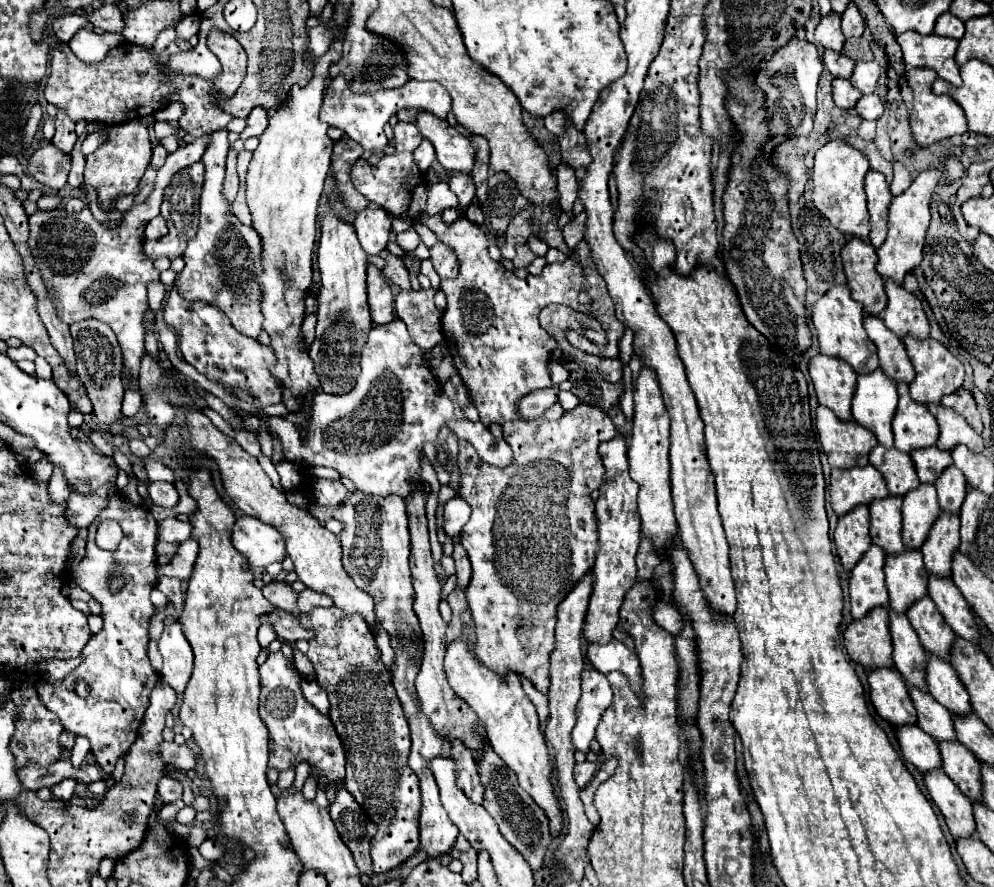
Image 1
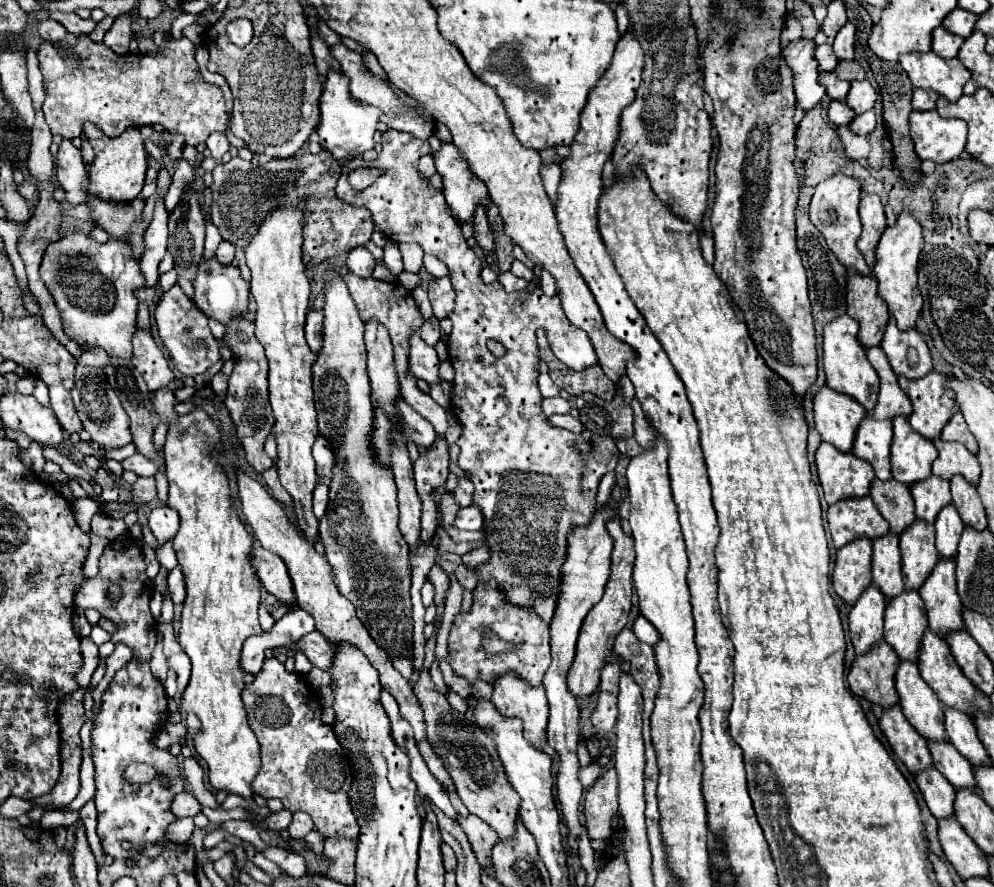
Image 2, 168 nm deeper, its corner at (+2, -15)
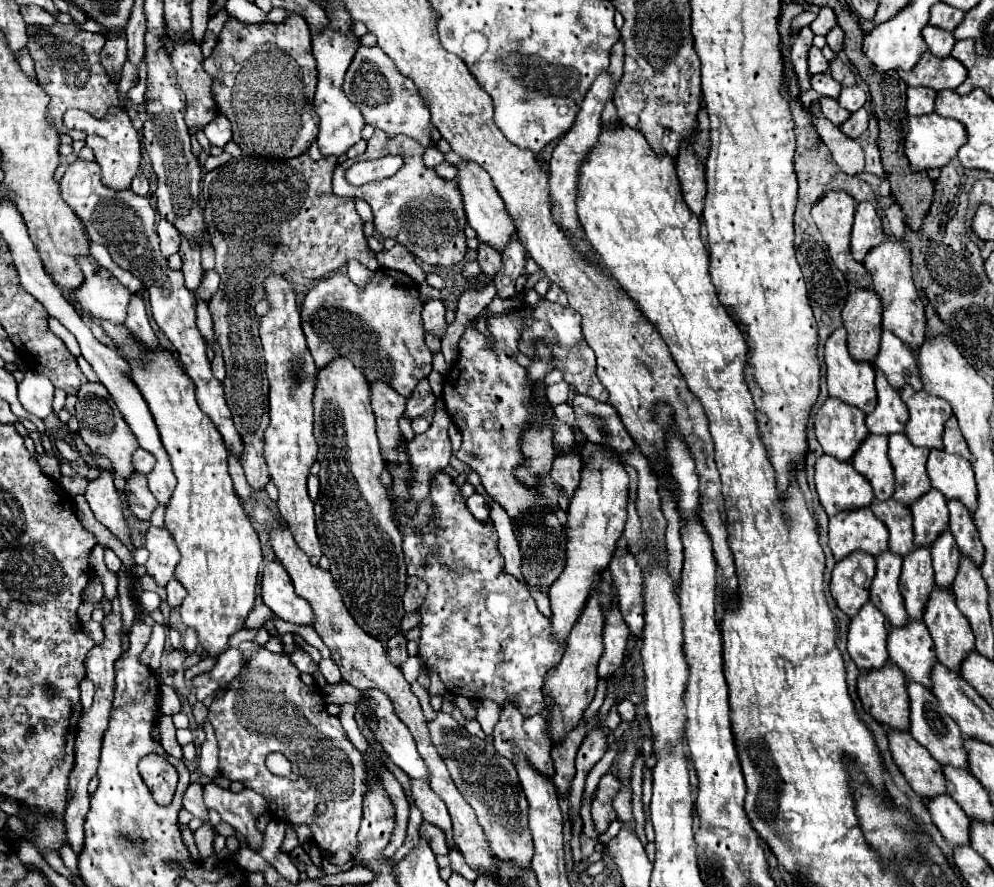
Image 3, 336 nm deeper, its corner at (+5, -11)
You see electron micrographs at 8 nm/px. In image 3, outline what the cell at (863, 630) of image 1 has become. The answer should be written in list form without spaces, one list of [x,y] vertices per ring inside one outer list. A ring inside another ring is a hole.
[[[893,661],[859,675],[857,693],[863,709],[893,729],[907,729],[907,679]]]

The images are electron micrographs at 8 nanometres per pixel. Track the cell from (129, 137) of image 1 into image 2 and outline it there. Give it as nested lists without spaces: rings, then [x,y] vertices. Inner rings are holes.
[[[84,123],[82,129],[96,153],[94,163],[90,165],[88,191],[106,201],[116,201],[116,203],[132,201],[142,191],[146,175],[146,151],[140,131],[136,127],[128,127],[118,137],[106,137],[98,127],[94,127],[94,123]]]

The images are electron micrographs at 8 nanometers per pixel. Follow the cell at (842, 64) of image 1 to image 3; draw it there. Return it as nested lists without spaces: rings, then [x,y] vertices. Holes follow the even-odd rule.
[[[821,73],[821,75],[811,75],[811,85],[819,95],[837,99],[841,85],[831,77],[831,73]]]

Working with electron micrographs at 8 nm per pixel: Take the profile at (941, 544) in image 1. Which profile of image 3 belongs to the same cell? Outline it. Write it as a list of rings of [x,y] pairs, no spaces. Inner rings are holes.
[[[935,585],[931,595],[929,595],[929,601],[927,601],[927,607],[923,611],[923,621],[933,637],[933,645],[935,645],[935,651],[937,651],[937,659],[947,665],[949,669],[955,669],[959,671],[963,659],[967,657],[967,653],[973,649],[973,643],[975,643],[975,637],[973,637],[973,631],[967,623],[967,617],[961,615],[961,611],[957,609],[955,605],[955,597],[951,595],[951,591]]]

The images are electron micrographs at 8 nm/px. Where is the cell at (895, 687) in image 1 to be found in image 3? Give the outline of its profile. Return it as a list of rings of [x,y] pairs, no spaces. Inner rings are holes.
[[[891,729],[889,731],[889,749],[895,765],[905,775],[907,783],[923,799],[931,799],[939,793],[945,793],[945,779],[941,765],[931,757],[931,753],[921,747],[909,731]]]

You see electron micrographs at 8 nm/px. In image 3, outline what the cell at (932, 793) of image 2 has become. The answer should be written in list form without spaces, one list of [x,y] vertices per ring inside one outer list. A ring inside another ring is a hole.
[[[947,793],[927,799],[927,809],[933,823],[949,843],[955,847],[969,843],[969,817],[965,817],[965,811]]]

